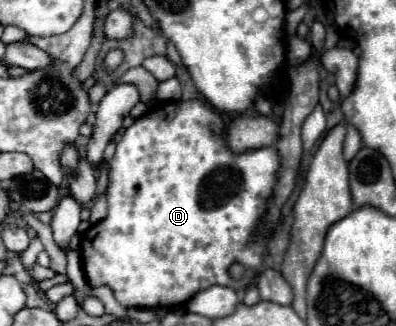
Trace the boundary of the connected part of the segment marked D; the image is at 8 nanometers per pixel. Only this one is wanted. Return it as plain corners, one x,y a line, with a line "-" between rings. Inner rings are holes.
178,100
178,102
156,102
154,106
148,108
148,112
144,116
140,116
138,120
134,120
134,124
130,128
124,130
122,140
116,144
116,154
112,160
112,170
110,170
110,184
106,190
108,196
108,216
96,224
92,224
86,232
80,234
80,256
82,256
82,268
84,268
84,276
88,280
90,286
98,288
98,286
108,286
116,300
126,306
126,308
166,308
166,310
176,310
182,308
194,294
220,284
220,286
228,286
234,290
246,288
252,284
254,276
260,274
262,270
262,256
268,244
268,236
264,236
260,232
260,220
264,220
268,206
270,206
270,196
276,184
276,174
280,168
280,154
274,146
268,148
256,148
256,150
248,150
248,152
232,152
226,144
226,120
214,112
214,108
210,108
206,102
202,100
-
240,262
246,268
246,274
242,280
234,280
228,274
228,266

